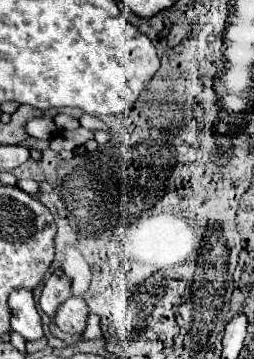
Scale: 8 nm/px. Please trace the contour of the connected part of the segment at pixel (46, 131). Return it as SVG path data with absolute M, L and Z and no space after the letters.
M34 118L26 124L26 132L32 136L32 138L38 138L38 140L50 140L54 136L54 120L48 118L48 120L40 120L40 118Z

